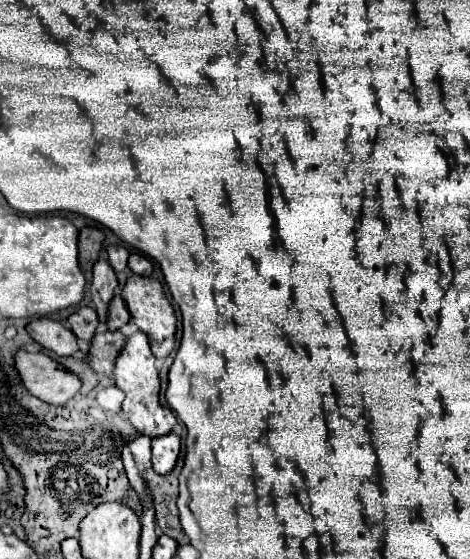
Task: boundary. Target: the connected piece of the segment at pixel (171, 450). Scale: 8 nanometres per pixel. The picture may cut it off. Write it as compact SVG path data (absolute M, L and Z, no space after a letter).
M177 434L153 438L153 470L161 476L171 474L181 452L181 440Z

